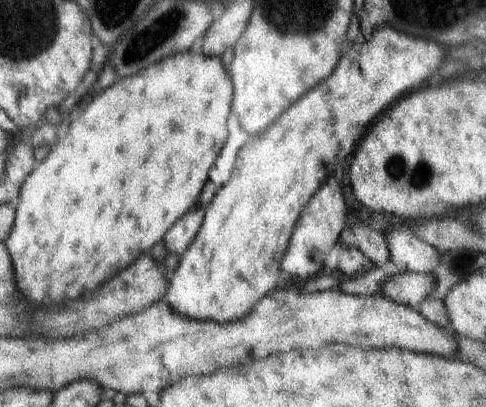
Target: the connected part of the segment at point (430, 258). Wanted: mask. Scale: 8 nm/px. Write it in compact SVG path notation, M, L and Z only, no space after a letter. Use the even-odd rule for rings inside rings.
M408 227L394 228L385 238L390 251L390 261L400 273L431 272L440 262L442 253L420 240L416 234L412 234Z

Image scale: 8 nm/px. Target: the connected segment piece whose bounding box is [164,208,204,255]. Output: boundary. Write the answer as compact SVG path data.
M198 208L198 210L192 210L188 214L184 214L168 232L166 232L166 246L170 252L174 252L177 255L182 255L186 252L186 248L190 246L192 240L196 237L196 232L202 224L202 218L204 218L204 210Z

